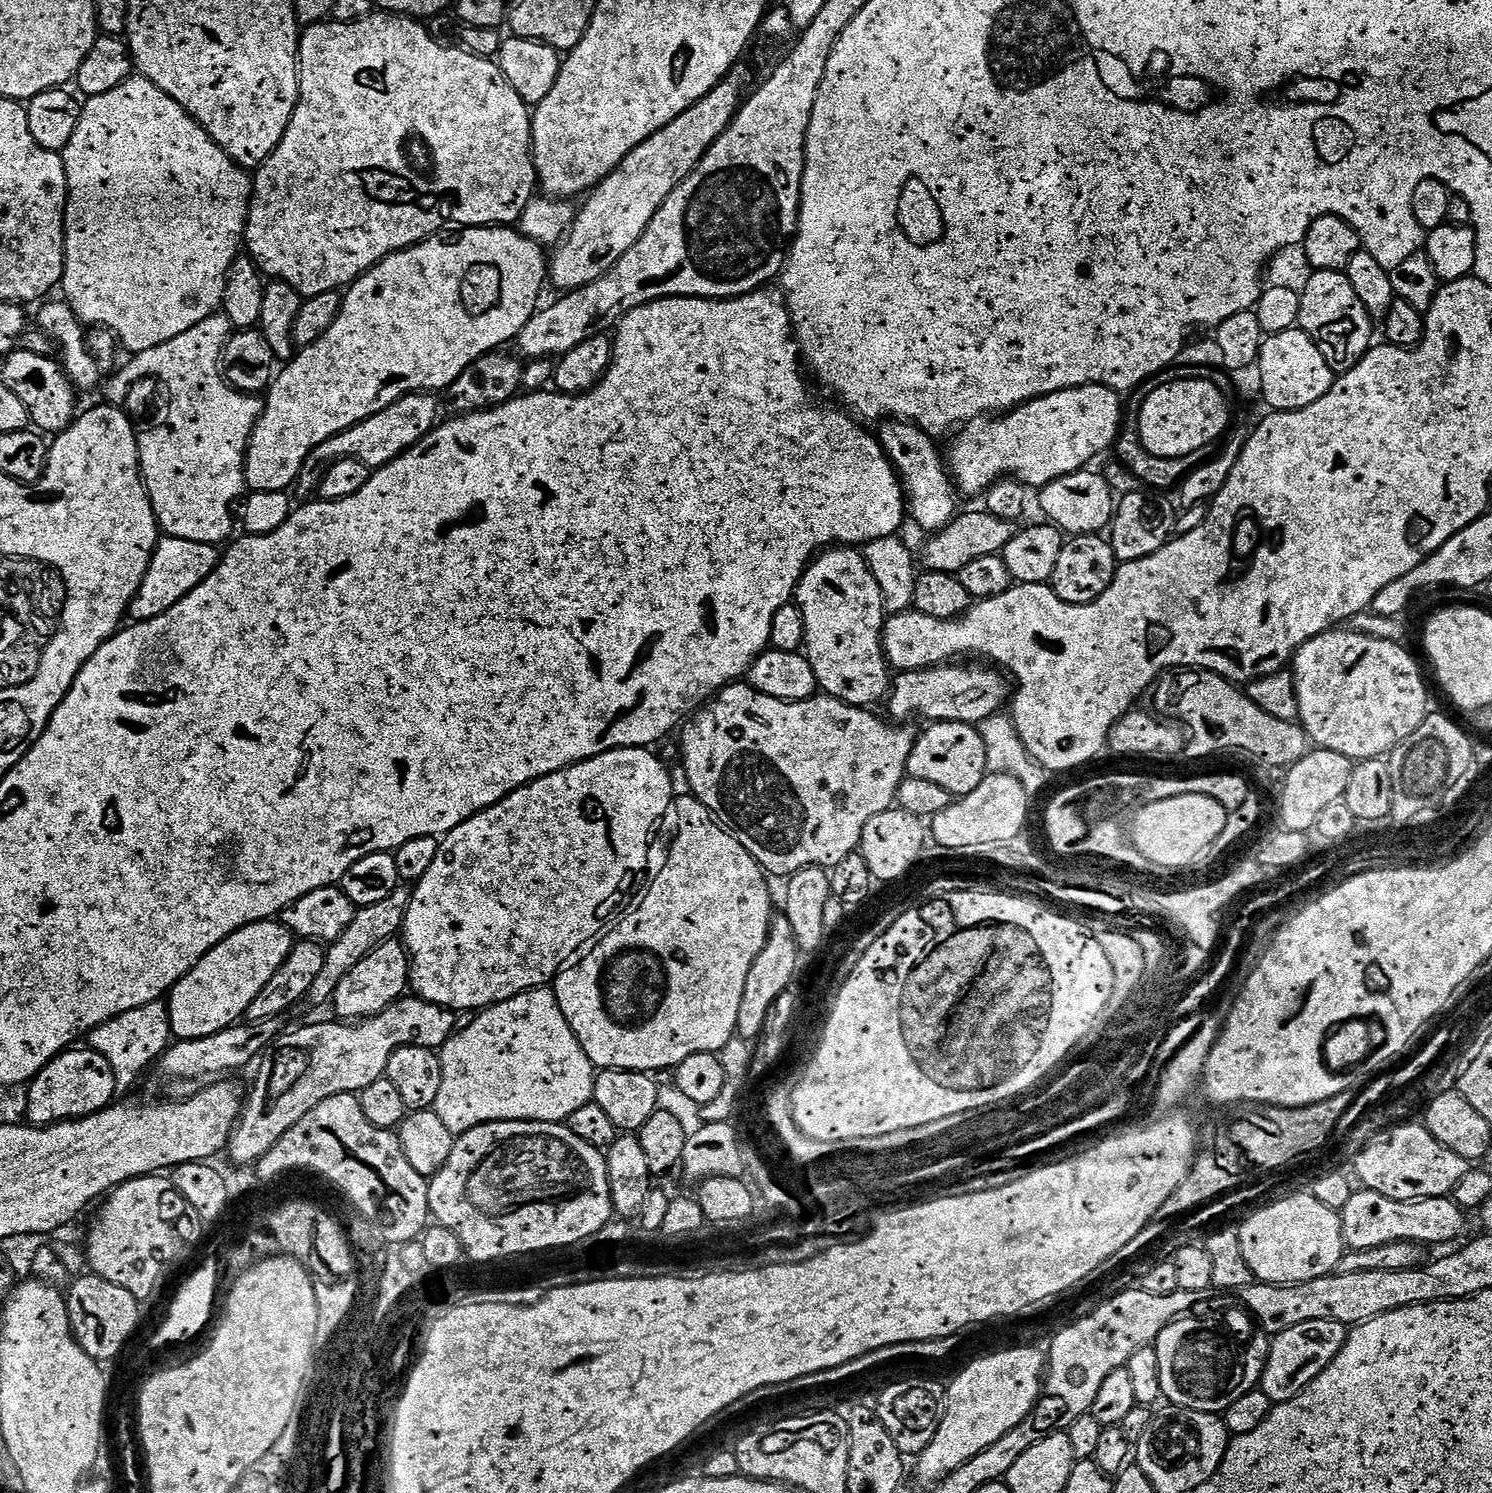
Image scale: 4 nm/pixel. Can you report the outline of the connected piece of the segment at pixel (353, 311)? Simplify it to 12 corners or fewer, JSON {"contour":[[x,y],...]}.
{"contour":[[508,226],[437,234],[343,293],[279,369],[252,492],[515,341],[550,264]]}

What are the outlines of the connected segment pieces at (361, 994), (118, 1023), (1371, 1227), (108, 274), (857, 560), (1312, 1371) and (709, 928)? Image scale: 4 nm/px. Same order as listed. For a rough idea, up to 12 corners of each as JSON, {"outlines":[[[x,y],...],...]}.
{"outlines":[[[403,939],[366,954],[332,995],[341,1021],[366,1020],[409,991]],[[164,1000],[126,1010],[86,1037],[132,1088],[173,1039]],[[1356,1190],[1339,1213],[1353,1252],[1455,1245],[1468,1224],[1451,1195],[1395,1200]],[[139,74],[64,148],[63,299],[135,354],[223,305],[253,177]],[[855,547],[809,564],[794,603],[816,683],[855,708],[890,691],[884,599]],[[1319,1320],[1271,1337],[1258,1388],[1290,1402],[1342,1350],[1349,1325]],[[691,794],[640,903],[554,981],[600,1070],[737,1035],[769,877]]]}

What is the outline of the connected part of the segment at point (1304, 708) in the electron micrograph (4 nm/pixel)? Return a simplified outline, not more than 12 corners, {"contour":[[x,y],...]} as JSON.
{"contour":[[1323,632],[1296,651],[1299,725],[1354,762],[1430,714],[1403,643]]}

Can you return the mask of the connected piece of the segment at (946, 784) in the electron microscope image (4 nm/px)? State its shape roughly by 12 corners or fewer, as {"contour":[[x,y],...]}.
{"contour":[[932,722],[907,775],[954,798],[989,775],[979,727]]}

